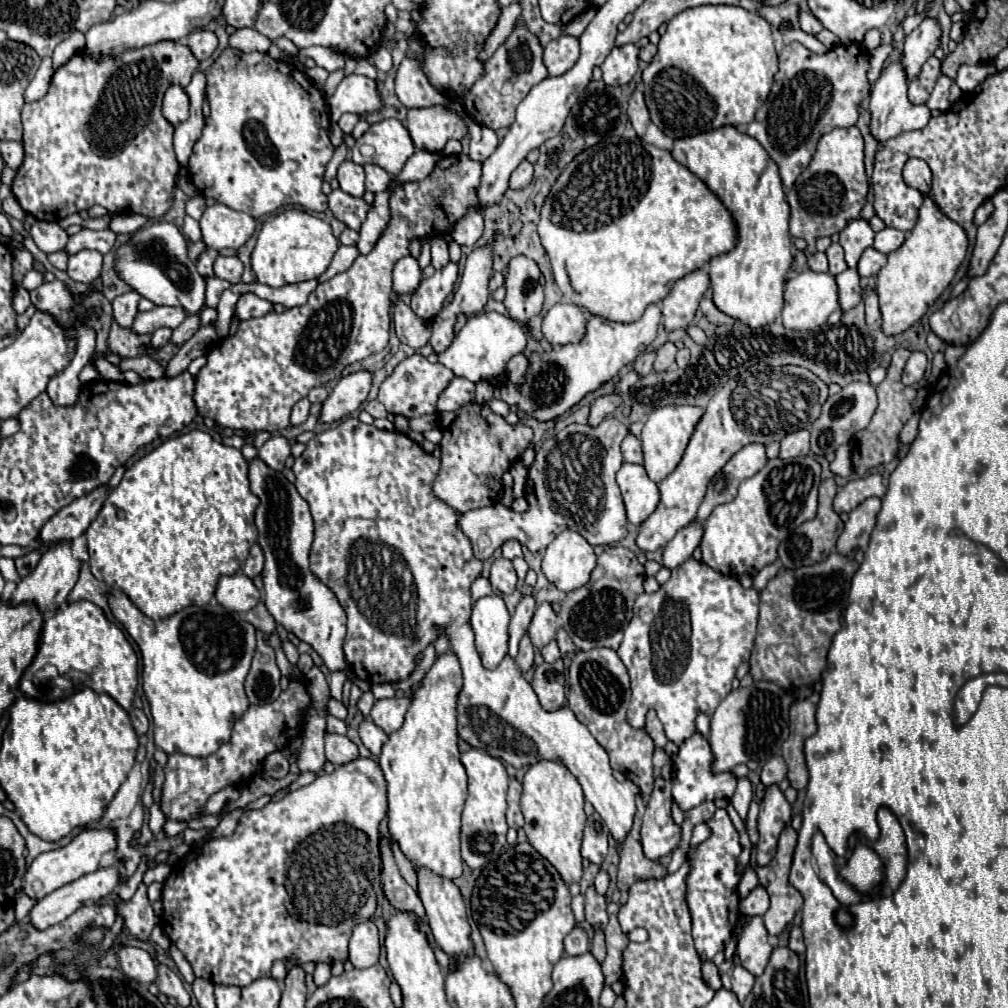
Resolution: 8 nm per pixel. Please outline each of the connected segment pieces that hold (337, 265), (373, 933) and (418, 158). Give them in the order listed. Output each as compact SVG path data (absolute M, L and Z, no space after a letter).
M339 246L339 250L335 252L335 256L333 256L333 260L331 260L331 264L329 264L329 268L323 272L323 276L321 276L321 280L325 282L325 280L329 280L329 278L333 278L335 274L339 274L339 272L345 272L347 268L351 268L351 264L355 262L355 258L359 256L359 250L357 250L357 246Z
M371 920L355 926L349 940L349 962L355 968L369 968L379 962L379 934Z
M417 150L407 160L407 164L403 166L403 170L393 178L393 182L395 184L407 184L407 182L413 182L413 180L425 180L433 172L433 168L435 168L435 164L437 164L439 158L441 158L441 154Z

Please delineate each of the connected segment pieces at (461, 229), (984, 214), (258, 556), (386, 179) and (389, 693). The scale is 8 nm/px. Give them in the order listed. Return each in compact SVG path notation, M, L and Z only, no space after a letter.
M475 206L467 208L467 214L451 230L453 240L457 244L461 244L461 246L463 244L465 246L473 246L479 240L481 234L483 234L483 216L481 216L481 212Z
M991 200L983 202L983 204L977 208L977 212L975 212L975 220L973 220L973 224L975 224L975 226L981 226L981 224L989 218L991 212L993 212L993 202L991 202Z
M253 544L249 558L243 564L243 574L249 578L255 578L257 574L261 574L261 570L263 570L263 552L261 552L259 544Z
M365 164L363 168L365 168L365 176L367 176L365 186L367 186L369 192L379 194L379 192L387 190L387 186L389 186L389 182L391 182L391 176L389 176L383 168L371 166L371 164Z
M389 683L374 684L371 687L371 691L377 700L395 697L395 690Z

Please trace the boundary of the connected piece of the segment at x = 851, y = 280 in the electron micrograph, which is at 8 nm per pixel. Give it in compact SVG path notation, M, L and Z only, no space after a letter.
M847 268L839 276L835 276L839 286L839 304L843 310L849 310L857 306L861 300L861 286L859 286L859 274L855 268Z

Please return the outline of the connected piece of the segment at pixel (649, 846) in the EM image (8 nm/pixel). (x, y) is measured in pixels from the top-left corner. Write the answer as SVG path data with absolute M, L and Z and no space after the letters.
M657 778L641 826L643 852L651 860L673 852L681 838L681 828L671 820L671 782Z

